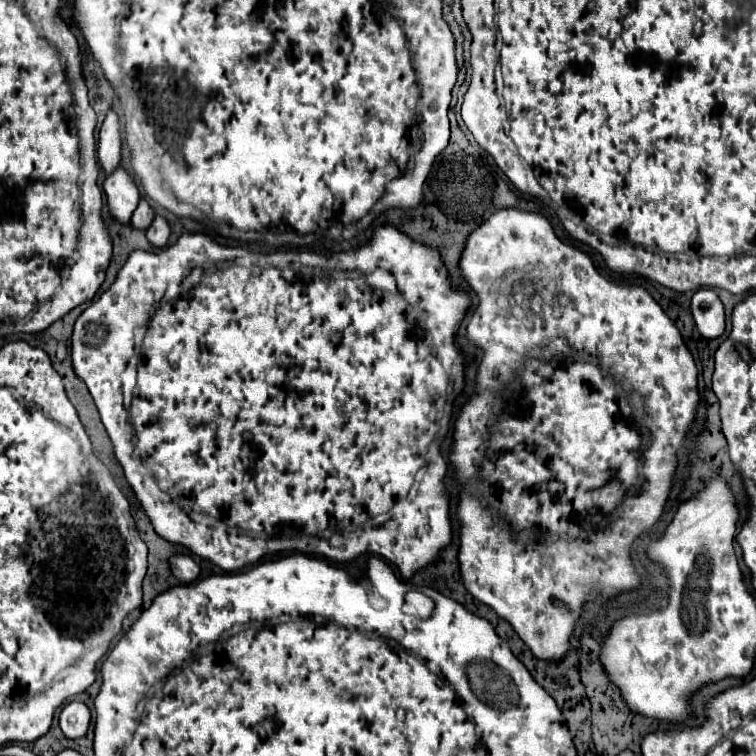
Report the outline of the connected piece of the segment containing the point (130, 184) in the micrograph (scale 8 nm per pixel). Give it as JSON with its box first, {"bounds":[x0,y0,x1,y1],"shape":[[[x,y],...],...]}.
{"bounds":[104,164,140,224],"shape":[[[120,164],[104,182],[104,192],[108,198],[108,206],[112,216],[122,222],[128,224],[132,218],[132,212],[138,206],[140,200],[140,190],[134,184],[134,178],[124,170],[124,166]]]}

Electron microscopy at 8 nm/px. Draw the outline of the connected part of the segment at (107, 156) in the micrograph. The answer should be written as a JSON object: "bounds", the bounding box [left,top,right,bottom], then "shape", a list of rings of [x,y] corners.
{"bounds":[98,110,122,174],"shape":[[[108,110],[104,124],[100,128],[100,140],[98,140],[98,160],[106,174],[110,174],[118,166],[120,152],[122,152],[120,118],[114,110]]]}

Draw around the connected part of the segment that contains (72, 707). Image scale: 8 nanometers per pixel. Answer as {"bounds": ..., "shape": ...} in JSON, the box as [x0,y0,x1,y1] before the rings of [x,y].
{"bounds":[60,702,90,738],"shape":[[[70,702],[60,714],[60,728],[66,738],[82,738],[90,726],[90,710],[84,702]]]}

